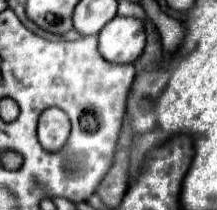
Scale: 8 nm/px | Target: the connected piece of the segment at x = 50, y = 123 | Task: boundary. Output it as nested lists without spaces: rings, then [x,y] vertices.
[[[48,108],[40,115],[37,136],[47,152],[59,151],[66,143],[70,131],[70,120],[62,110]]]

